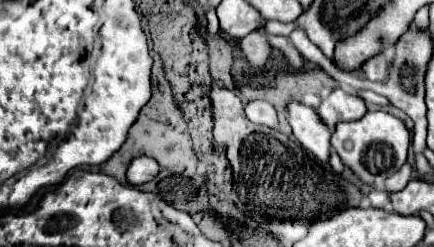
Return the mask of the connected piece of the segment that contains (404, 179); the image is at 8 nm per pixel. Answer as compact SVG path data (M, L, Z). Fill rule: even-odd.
M405 164L397 174L393 174L391 178L387 178L385 180L385 192L387 192L388 197L393 192L403 190L405 184L411 180L411 176L413 176L413 166L411 164Z

